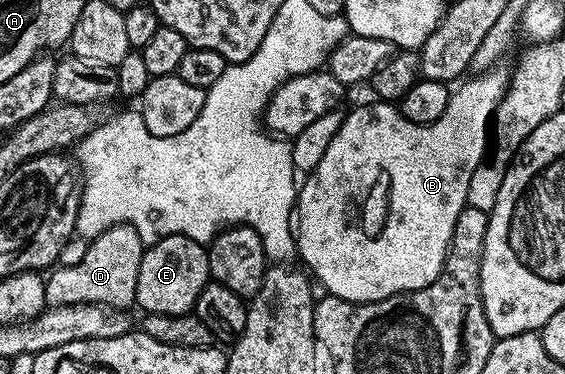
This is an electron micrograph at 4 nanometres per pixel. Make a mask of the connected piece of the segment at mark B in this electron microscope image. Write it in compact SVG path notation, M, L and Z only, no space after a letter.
M496 65L480 70L475 73L472 79L466 79L464 78L458 84L459 88L454 88L451 91L449 105L445 105L445 113L441 113L441 117L437 117L437 121L433 121L429 125L417 125L413 121L409 121L401 114L398 106L382 101L370 101L371 103L365 104L364 107L355 107L351 112L348 110L344 114L341 129L337 129L337 137L333 137L333 141L329 141L329 149L325 149L325 157L321 157L317 169L310 171L304 178L307 180L304 183L302 180L301 186L298 188L297 218L293 223L298 258L300 260L303 258L302 266L316 280L319 278L323 282L322 290L324 292L348 299L351 303L372 303L378 299L421 289L433 282L441 273L453 237L453 229L457 225L457 217L461 213L461 209L467 206L469 177L473 177L473 169L477 169L477 165L487 153L491 121L495 118L497 105L503 100L504 93L507 92L509 71L508 68L503 68L503 65Z

